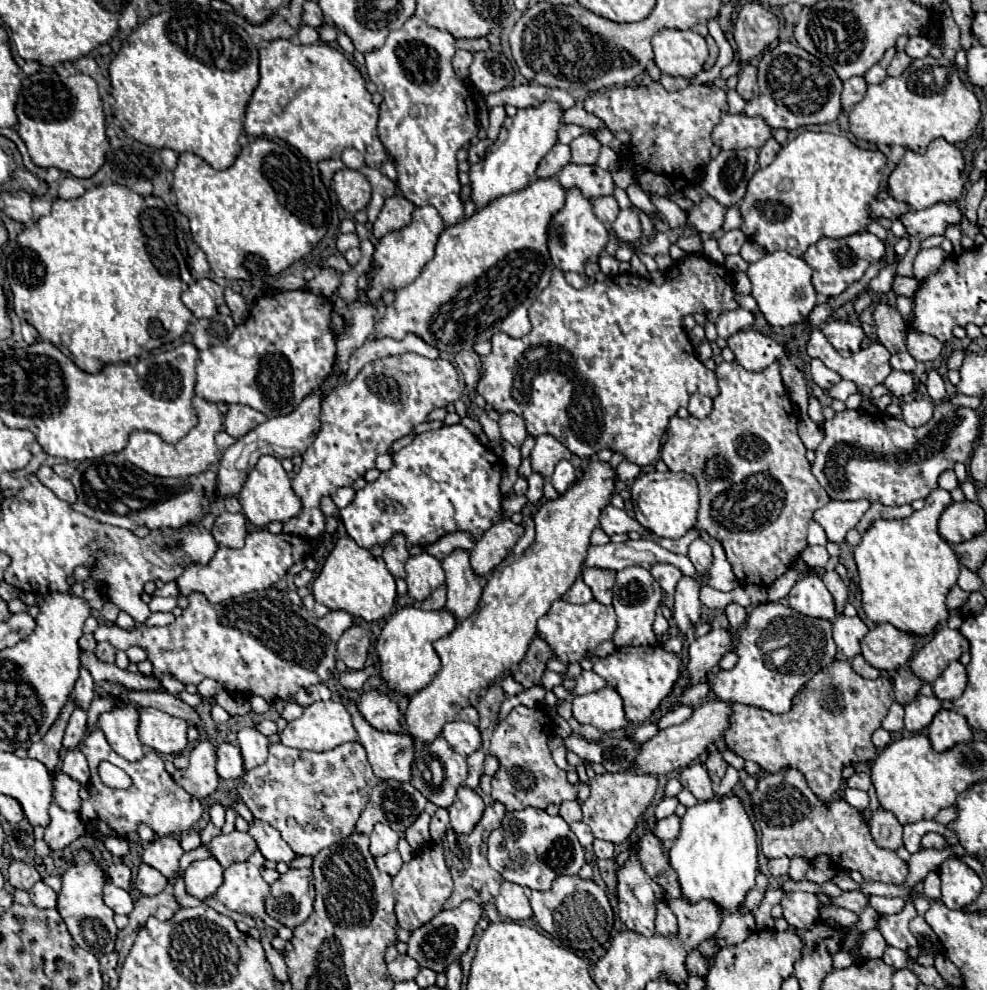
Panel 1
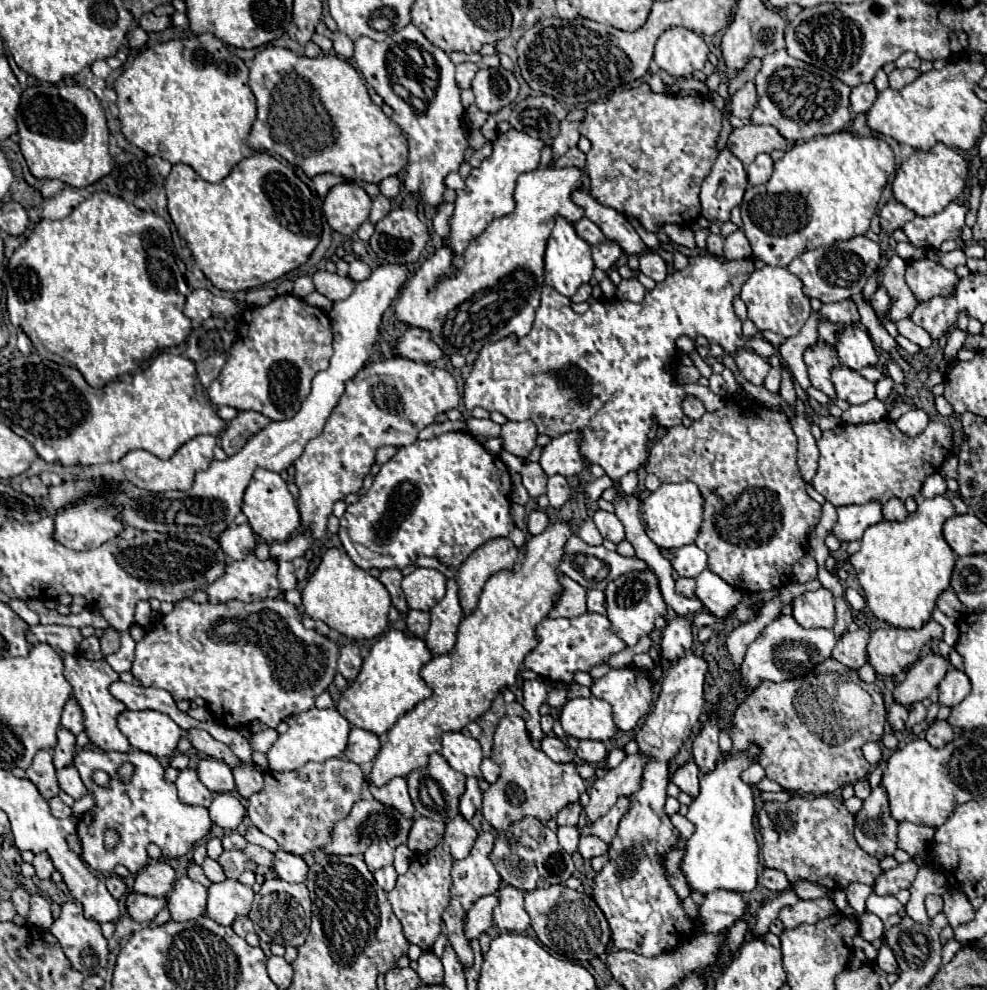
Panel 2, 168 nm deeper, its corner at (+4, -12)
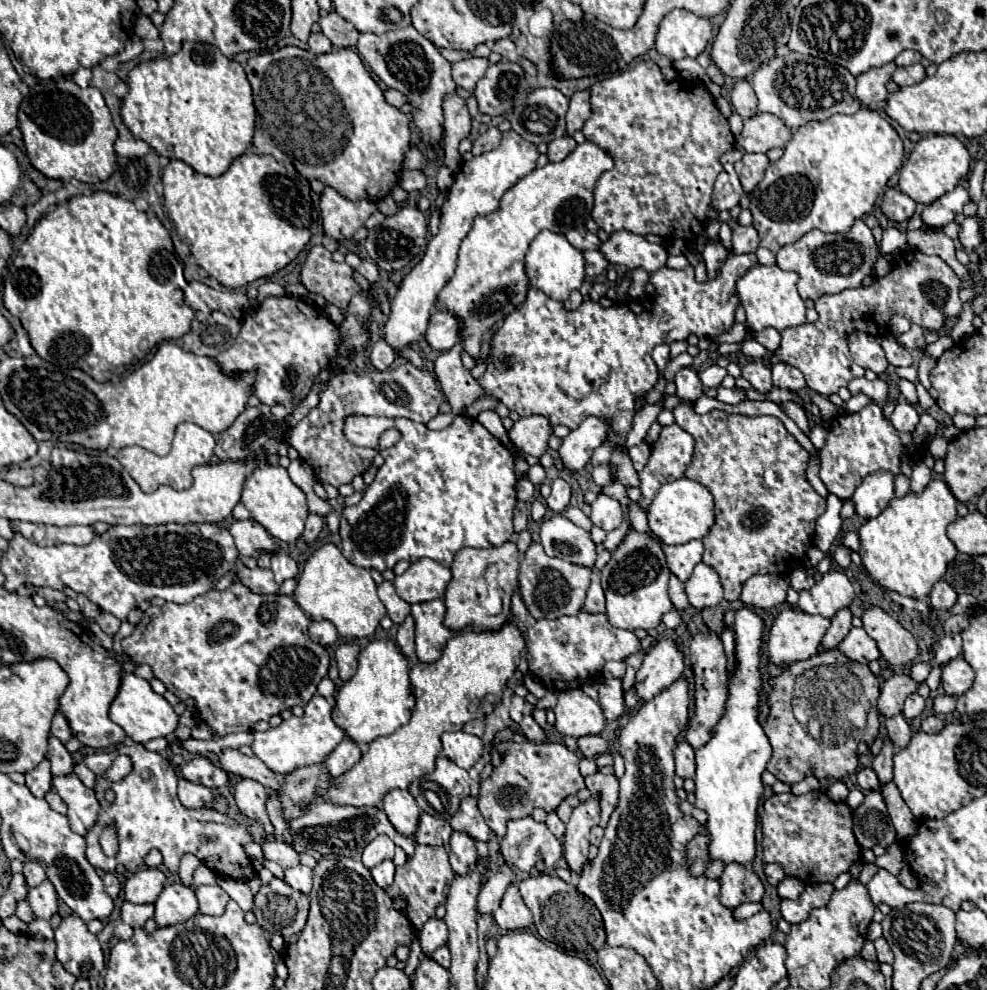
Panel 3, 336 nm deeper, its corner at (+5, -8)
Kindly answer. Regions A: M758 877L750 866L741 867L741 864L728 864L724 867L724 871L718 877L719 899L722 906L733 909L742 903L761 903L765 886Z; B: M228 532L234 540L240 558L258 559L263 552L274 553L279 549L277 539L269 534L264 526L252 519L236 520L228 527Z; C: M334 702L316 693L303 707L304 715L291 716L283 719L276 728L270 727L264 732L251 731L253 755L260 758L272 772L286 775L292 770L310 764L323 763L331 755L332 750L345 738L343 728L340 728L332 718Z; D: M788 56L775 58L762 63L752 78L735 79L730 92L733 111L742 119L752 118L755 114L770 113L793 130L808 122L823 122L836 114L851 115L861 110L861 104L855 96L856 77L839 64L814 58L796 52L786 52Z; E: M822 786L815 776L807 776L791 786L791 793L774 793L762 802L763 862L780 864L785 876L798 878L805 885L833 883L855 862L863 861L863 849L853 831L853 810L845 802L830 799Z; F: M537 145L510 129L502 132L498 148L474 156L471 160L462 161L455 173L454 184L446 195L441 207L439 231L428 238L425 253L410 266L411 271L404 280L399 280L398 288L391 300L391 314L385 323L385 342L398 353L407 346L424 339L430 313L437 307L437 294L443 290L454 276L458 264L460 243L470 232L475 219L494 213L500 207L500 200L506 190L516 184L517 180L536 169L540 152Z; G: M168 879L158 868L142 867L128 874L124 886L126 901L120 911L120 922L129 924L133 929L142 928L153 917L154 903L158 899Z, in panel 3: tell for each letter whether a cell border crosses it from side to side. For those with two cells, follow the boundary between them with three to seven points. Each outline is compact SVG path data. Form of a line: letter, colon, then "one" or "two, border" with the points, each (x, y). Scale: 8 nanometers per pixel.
A: one
B: one
C: one
D: two, border (750, 78), (755, 95), (758, 111)
E: two, border (821, 788), (812, 789), (801, 795), (790, 793)
F: one
G: two, border (126, 901), (139, 903), (152, 903)

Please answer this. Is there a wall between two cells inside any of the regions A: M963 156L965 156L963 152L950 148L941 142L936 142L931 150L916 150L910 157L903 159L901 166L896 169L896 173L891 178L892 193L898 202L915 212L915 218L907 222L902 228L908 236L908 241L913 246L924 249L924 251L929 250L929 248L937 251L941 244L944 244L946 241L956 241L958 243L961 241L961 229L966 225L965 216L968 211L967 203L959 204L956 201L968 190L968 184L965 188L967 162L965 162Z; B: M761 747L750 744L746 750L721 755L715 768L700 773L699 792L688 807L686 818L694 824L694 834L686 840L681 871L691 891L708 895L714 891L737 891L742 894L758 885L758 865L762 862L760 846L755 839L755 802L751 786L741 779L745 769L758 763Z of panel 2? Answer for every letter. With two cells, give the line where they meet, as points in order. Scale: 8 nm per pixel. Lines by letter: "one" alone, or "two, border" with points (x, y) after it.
A: two, border (955, 201), (951, 201), (936, 213), (915, 215)
B: one

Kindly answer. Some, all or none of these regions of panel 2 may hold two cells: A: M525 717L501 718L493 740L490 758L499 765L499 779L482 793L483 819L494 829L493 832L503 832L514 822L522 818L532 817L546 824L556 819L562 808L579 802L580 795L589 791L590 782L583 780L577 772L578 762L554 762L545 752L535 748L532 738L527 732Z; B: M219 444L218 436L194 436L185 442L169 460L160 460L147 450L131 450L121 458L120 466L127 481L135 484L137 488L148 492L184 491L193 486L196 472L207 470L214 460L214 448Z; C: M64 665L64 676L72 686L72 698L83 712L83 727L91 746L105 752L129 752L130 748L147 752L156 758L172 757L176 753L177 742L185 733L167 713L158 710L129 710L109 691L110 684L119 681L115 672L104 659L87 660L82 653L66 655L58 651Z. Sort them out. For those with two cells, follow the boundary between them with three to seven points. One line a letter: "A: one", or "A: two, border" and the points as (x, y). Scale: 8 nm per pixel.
A: one
B: one
C: two, border (125, 708), (116, 717), (116, 725), (132, 746)

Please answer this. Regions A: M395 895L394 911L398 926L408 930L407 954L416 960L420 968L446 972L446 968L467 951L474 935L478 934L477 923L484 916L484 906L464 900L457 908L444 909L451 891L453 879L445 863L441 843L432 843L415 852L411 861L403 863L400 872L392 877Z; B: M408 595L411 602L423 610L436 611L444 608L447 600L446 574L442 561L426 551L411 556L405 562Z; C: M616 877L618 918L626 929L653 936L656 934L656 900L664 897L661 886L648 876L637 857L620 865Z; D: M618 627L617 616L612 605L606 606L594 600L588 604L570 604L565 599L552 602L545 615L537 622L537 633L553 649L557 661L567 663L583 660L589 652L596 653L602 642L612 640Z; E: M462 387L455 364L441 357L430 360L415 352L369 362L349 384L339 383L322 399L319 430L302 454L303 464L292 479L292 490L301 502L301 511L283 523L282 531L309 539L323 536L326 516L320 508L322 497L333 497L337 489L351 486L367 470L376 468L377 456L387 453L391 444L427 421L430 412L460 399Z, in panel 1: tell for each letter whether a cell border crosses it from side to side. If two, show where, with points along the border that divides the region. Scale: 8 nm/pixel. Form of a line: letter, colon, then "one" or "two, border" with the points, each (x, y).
A: two, border (444, 909), (441, 909), (426, 923), (423, 923), (410, 933)
B: two, border (445, 583), (439, 585), (419, 604)
C: one
D: one
E: one

